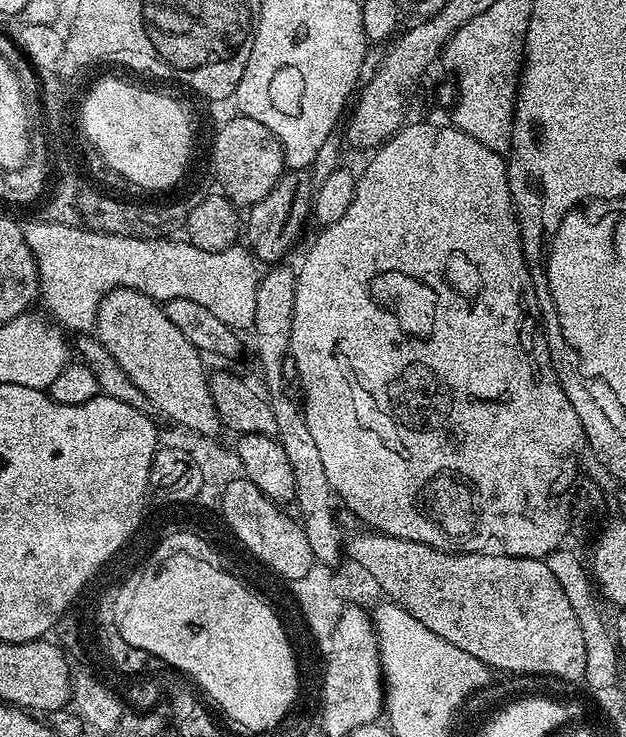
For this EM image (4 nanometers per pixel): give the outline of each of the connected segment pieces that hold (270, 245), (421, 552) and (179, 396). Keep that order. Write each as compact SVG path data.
M288 170L278 178L274 190L262 198L262 202L251 205L246 212L246 240L257 261L265 265L279 265L284 255L296 244L304 223L312 216L314 191L311 186L311 174L308 170Z
M364 530L361 536L356 536L353 540L348 540L346 547L352 552L354 562L360 562L368 570L371 576L375 577L378 585L381 586L383 595L391 603L396 604L402 610L414 614L426 630L434 630L438 638L446 638L446 642L451 642L458 646L458 650L466 650L466 654L474 654L478 662L482 662L490 670L496 668L500 672L512 672L511 674L524 673L527 676L560 673L562 676L580 676L580 672L586 665L586 646L582 642L582 624L578 622L578 614L574 614L574 606L570 606L570 598L566 598L566 590L550 574L550 566L540 558L526 558L525 556L491 556L481 552L443 552L437 548L426 546L422 542L410 542L406 538L394 538L386 536L383 532L375 530Z
M118 286L107 292L98 306L94 335L114 354L118 366L134 378L134 386L146 394L149 405L156 407L166 421L198 435L221 435L222 425L211 397L209 373L204 372L205 357L190 346L190 341L166 318L157 301L151 300L139 287Z

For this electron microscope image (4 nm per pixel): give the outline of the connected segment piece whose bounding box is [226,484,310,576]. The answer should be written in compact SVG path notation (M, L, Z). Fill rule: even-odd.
M253 484L248 486L234 486L228 488L226 497L226 511L229 519L234 523L239 536L244 536L248 548L254 550L259 557L272 564L272 568L280 568L280 572L288 576L300 576L304 568L308 568L308 547L304 529L294 519L287 516L281 505L275 504L266 494L257 492Z

